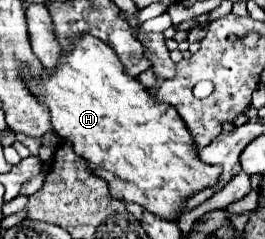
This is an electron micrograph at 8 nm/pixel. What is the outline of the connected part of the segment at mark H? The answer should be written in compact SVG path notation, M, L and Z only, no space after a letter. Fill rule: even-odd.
M82 37L74 41L74 49L66 55L60 53L58 67L40 79L40 83L30 81L32 93L42 101L50 115L54 131L72 141L74 153L88 163L88 167L110 187L110 195L124 203L138 203L146 211L166 219L178 221L182 217L182 205L186 199L196 195L206 187L214 187L222 173L220 165L208 165L198 157L194 137L186 129L186 123L178 111L162 101L156 101L152 93L134 77L130 77L114 53L96 37Z

